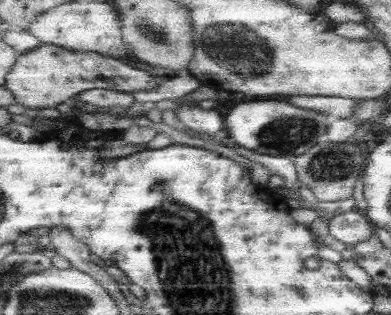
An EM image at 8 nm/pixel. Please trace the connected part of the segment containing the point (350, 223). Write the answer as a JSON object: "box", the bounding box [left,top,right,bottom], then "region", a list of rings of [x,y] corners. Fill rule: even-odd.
{"box":[329,210,374,246],"region":[[[357,210],[330,217],[329,229],[330,236],[334,240],[340,240],[346,246],[366,240],[374,231],[374,227],[364,213]]]}

